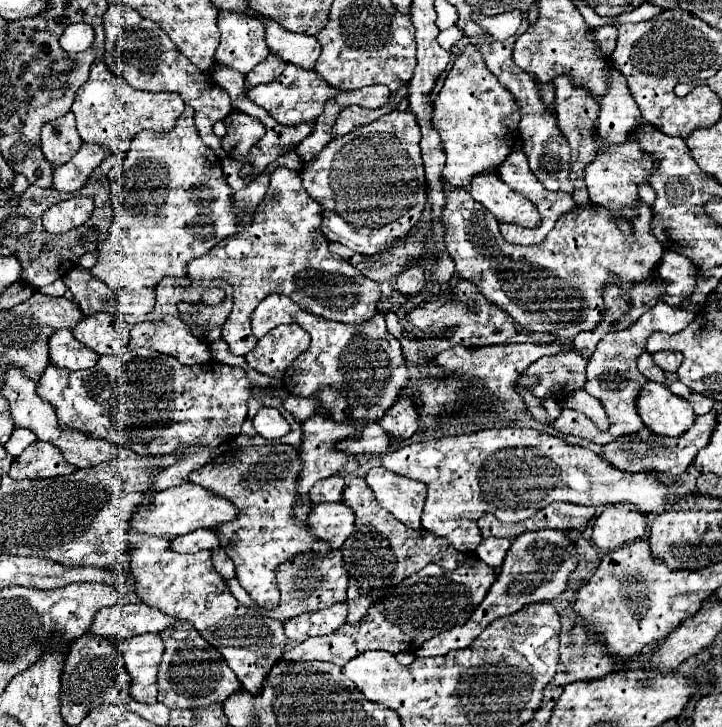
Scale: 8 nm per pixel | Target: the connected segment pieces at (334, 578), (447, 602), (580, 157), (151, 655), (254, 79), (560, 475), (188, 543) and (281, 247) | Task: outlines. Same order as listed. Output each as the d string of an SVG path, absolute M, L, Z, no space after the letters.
M336 549L332 551L332 555L312 555L312 551L304 553L304 555L296 555L296 559L292 561L284 561L280 563L280 605L276 609L262 609L258 607L256 603L252 603L250 595L242 589L242 585L236 581L236 579L230 579L228 581L228 589L230 593L246 607L266 615L266 617L272 617L272 619L278 619L282 623L286 623L288 619L296 617L296 615L302 615L302 613L308 613L308 611L320 611L324 607L330 607L334 603L340 603L340 601L346 601L346 587L348 587L348 571L344 569L344 561L342 561L342 551Z
M470 555L466 563L454 571L444 567L424 567L416 575L406 577L392 591L388 591L380 601L376 601L366 619L358 625L344 623L340 629L326 637L312 637L304 643L298 643L294 649L282 655L284 661L330 661L338 667L344 667L350 659L358 657L370 649L382 649L392 655L400 651L412 651L424 641L432 639L440 631L448 631L456 625L464 625L474 609L482 603L488 589L496 581L496 571Z
M558 77L554 81L554 111L556 111L556 119L558 119L558 127L560 131L564 133L564 137L568 139L570 143L570 149L572 149L572 167L570 167L570 175L574 179L574 185L576 189L584 189L584 167L588 163L592 163L592 157L596 157L596 127L598 127L598 115L600 115L600 105L596 99L592 99L592 95L588 95L586 89L578 89L572 85L572 79L570 77Z
M144 633L124 641L110 637L110 641L118 643L124 655L128 673L132 677L130 685L132 699L140 703L156 703L156 693L158 693L156 673L164 653L164 641L160 633Z
M270 53L262 63L258 63L258 65L246 75L245 96L247 96L248 89L251 87L256 87L256 85L260 85L260 83L272 83L272 81L276 81L276 79L280 77L280 73L284 71L284 67L286 67L284 59L280 59L280 57L276 57L276 55Z
M492 427L470 435L412 443L386 453L382 465L426 483L422 528L448 539L458 551L474 551L482 543L474 523L486 513L508 523L524 521L554 501L594 507L628 501L644 513L656 513L672 501L668 493L678 489L676 483L660 483L654 473L622 473L586 447L568 445L562 437L530 427Z
M196 529L192 533L180 535L176 539L170 541L172 551L176 553L196 553L202 549L216 549L220 545L220 539L216 537L216 533L212 529Z
M278 167L276 171L272 171L268 193L258 205L258 211L254 217L256 221L244 227L240 233L220 241L208 255L200 259L192 259L188 263L188 275L192 279L224 279L226 283L234 287L234 311L230 313L228 321L222 327L222 339L228 343L234 355L246 355L248 351L252 351L252 347L256 347L256 337L250 331L250 315L258 307L258 303L270 293L286 295L304 311L310 311L314 315L320 315L324 319L338 321L338 323L358 325L368 321L378 311L376 307L382 295L380 285L364 277L360 271L356 271L356 267L348 265L338 255L332 255L328 251L328 241L324 239L320 231L322 211L324 209L320 207L320 203L316 203L304 191L304 185L300 183L300 175L296 171Z

